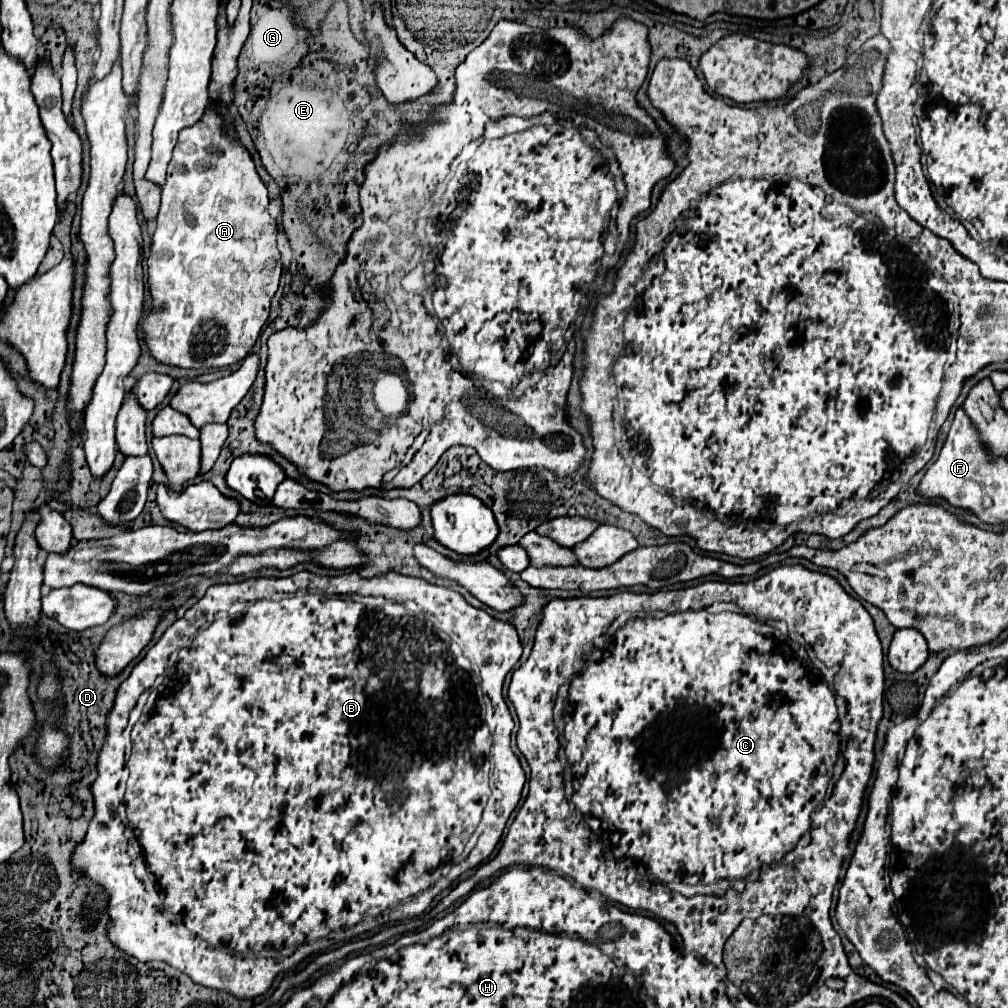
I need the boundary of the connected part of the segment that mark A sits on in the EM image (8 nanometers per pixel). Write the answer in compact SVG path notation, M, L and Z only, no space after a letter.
M210 102L206 106L202 118L196 124L180 130L178 144L176 144L172 160L168 164L166 184L162 186L162 204L160 204L160 212L156 216L156 232L152 236L152 250L150 250L150 258L148 258L148 286L150 286L150 294L154 298L154 310L148 314L148 318L142 324L144 334L146 334L146 344L158 362L180 366L180 368L206 368L206 366L222 368L222 366L236 364L250 354L252 346L256 344L256 340L260 336L262 326L266 324L266 320L270 316L270 302L278 290L278 280L280 280L280 272L282 272L280 252L276 246L276 234L278 234L278 224L268 214L268 188L256 172L252 154L240 144L240 140L234 136L234 130L226 126L224 116L220 114L220 108L216 108L216 102Z

